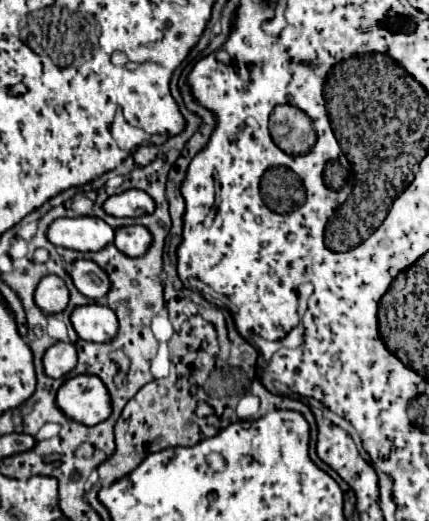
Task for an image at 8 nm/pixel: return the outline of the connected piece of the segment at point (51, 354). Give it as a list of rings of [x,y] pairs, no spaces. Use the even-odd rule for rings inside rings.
[[[57,342],[43,356],[45,374],[51,378],[63,378],[77,364],[77,350],[71,342]]]

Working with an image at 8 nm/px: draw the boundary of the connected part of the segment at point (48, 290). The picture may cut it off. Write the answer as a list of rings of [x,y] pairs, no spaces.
[[[45,276],[35,290],[35,304],[47,314],[59,314],[69,304],[69,290],[59,276]]]

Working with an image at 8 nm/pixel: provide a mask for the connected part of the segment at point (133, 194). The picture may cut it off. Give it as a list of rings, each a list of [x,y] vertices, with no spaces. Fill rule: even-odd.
[[[127,190],[123,194],[111,196],[105,206],[107,214],[111,216],[127,216],[127,218],[137,218],[137,216],[145,216],[145,214],[153,214],[155,210],[155,202],[153,198],[149,198],[149,194],[145,194],[143,190]]]

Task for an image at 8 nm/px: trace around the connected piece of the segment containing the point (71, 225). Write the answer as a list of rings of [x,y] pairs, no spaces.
[[[95,216],[59,218],[49,226],[47,236],[55,246],[79,252],[97,252],[113,242],[115,228]]]

